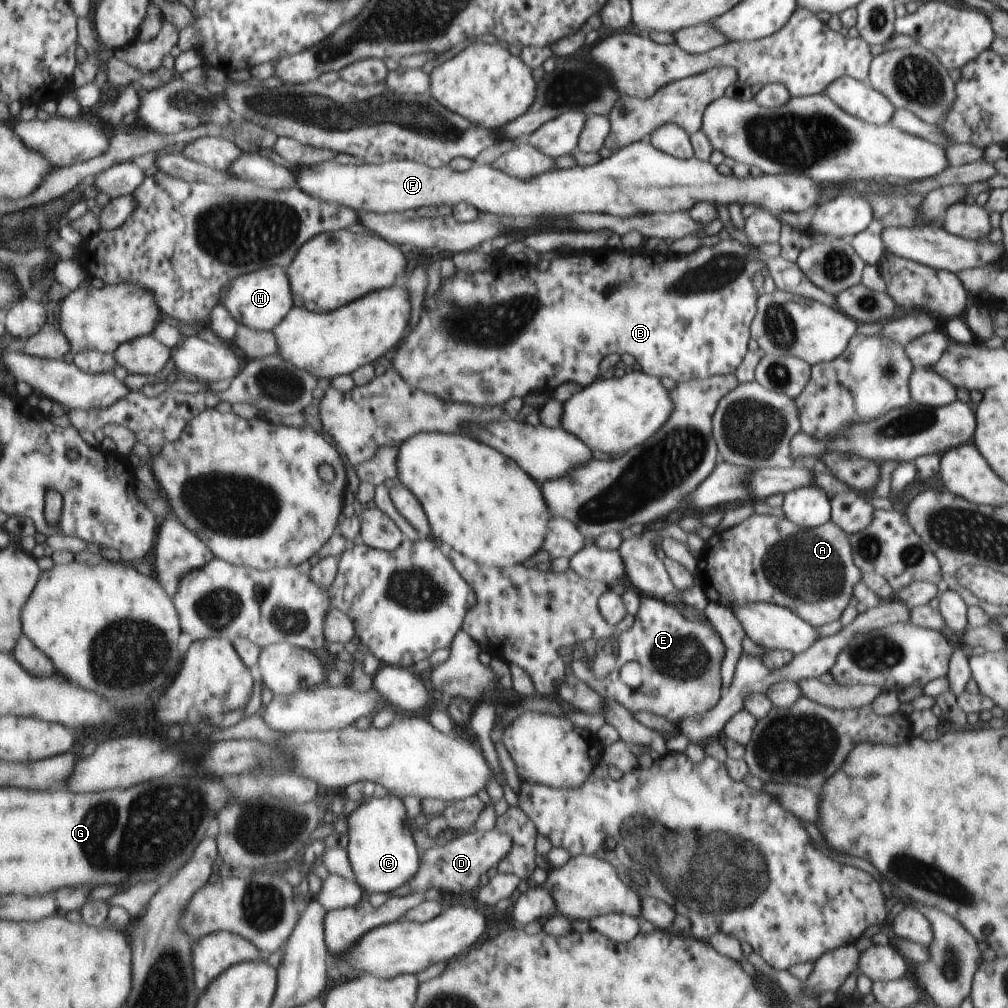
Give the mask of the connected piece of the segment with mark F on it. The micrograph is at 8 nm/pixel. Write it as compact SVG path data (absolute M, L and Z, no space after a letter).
M646 139L628 144L620 148L617 152L599 160L597 164L572 167L569 169L557 169L555 172L545 172L539 176L533 176L531 180L519 180L517 177L509 176L508 173L501 172L501 169L493 168L492 165L478 166L472 164L465 172L453 171L449 165L439 167L429 167L416 161L407 159L393 159L392 161L382 161L381 163L360 164L339 164L334 160L323 161L313 166L299 166L293 170L297 188L308 192L309 196L317 197L317 200L326 203L344 204L347 208L354 208L361 212L374 212L385 214L390 212L403 212L409 208L416 210L420 206L455 206L460 202L465 202L469 206L474 206L479 212L491 213L496 216L513 216L521 220L531 220L531 226L539 226L539 216L571 216L573 212L599 212L599 214L611 214L619 218L629 218L629 216L649 215L652 213L664 212L688 212L696 204L709 202L713 206L720 204L729 206L737 204L739 206L752 205L761 208L773 218L778 219L781 212L805 212L807 208L815 205L821 198L821 192L829 188L832 184L845 184L846 180L837 182L816 182L809 176L803 174L765 174L754 177L750 175L747 180L739 180L733 175L722 175L718 173L715 166L708 161L700 161L695 157L687 160L677 159L669 156L668 153L661 152L660 149L653 148L653 145Z

